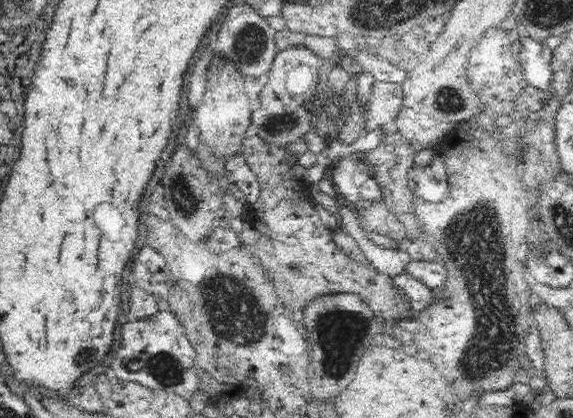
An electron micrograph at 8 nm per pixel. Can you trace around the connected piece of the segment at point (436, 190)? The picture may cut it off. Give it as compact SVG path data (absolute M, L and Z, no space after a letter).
M434 154L433 164L424 170L414 168L409 170L409 184L414 196L427 201L441 201L450 193L449 178L446 165Z

